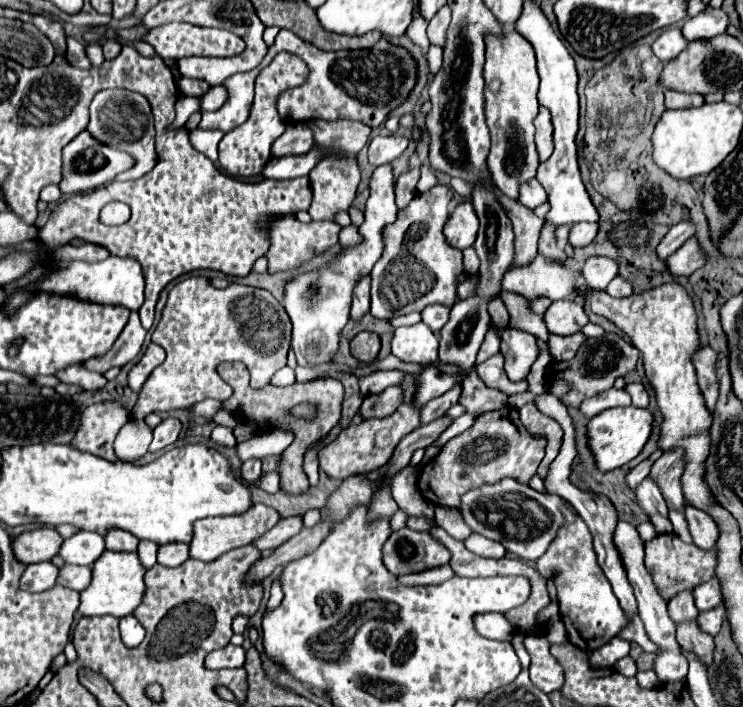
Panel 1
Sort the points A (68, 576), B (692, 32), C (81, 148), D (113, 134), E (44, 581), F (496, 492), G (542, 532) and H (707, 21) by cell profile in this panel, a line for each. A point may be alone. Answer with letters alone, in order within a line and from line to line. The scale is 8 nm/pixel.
A
B H
C
D
E
F G

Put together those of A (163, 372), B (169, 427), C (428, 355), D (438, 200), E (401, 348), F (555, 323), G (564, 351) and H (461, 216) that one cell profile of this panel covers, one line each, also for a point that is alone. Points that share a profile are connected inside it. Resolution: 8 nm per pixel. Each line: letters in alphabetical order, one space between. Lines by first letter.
A
B
C E
D
F
G
H

